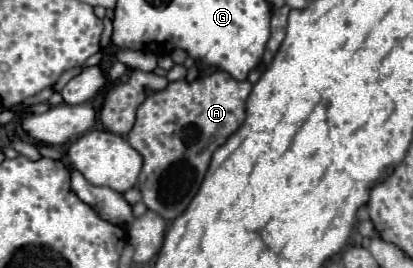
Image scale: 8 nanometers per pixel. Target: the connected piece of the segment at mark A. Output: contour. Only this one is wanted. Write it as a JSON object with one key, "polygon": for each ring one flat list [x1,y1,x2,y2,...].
{"polygon":[[211,72,193,82,187,82,187,80,169,82,165,90,153,92,151,96,147,96,147,100,137,110,137,122,127,134,127,140,143,156,143,170,139,174,137,188,141,190,143,204,149,210,161,214,161,218,165,218,167,222,177,218,177,214,185,212,185,206,189,206,189,202,193,200,193,194,197,194,205,178,205,170,209,168,213,152,217,150,217,146,225,144,227,138,235,134,243,124,245,102,251,90,253,90,253,84,249,80,237,82,227,72]]}

